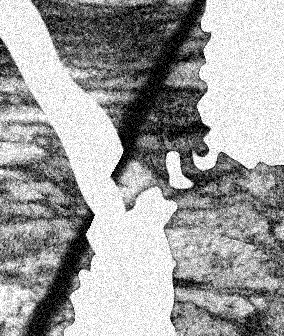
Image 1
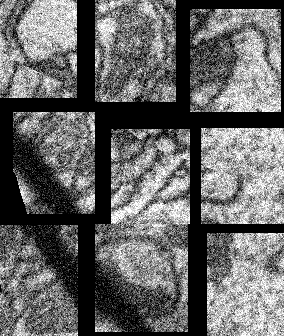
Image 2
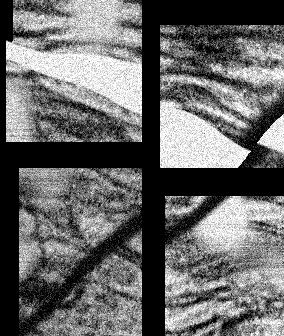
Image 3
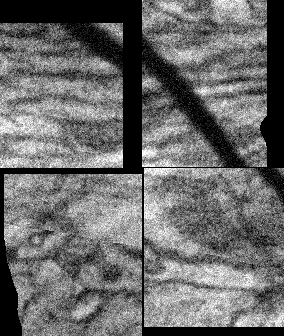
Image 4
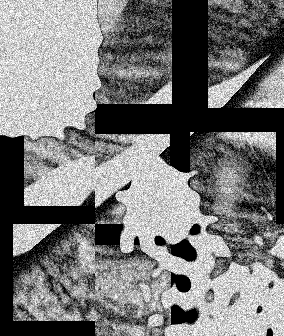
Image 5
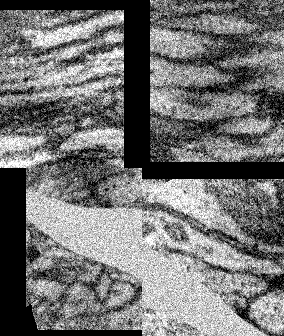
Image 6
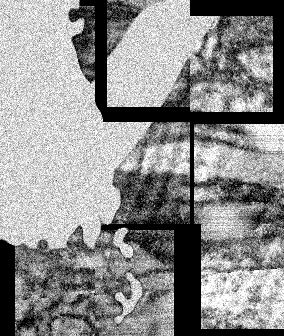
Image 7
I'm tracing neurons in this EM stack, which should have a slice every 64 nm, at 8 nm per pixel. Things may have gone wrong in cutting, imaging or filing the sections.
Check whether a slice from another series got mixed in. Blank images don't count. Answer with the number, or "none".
2

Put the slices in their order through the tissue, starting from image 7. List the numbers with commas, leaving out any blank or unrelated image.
7, 1, 5, 4, 6, 3

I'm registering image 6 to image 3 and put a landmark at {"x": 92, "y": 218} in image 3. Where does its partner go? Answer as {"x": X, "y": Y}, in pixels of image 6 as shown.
{"x": 98, "y": 179}

